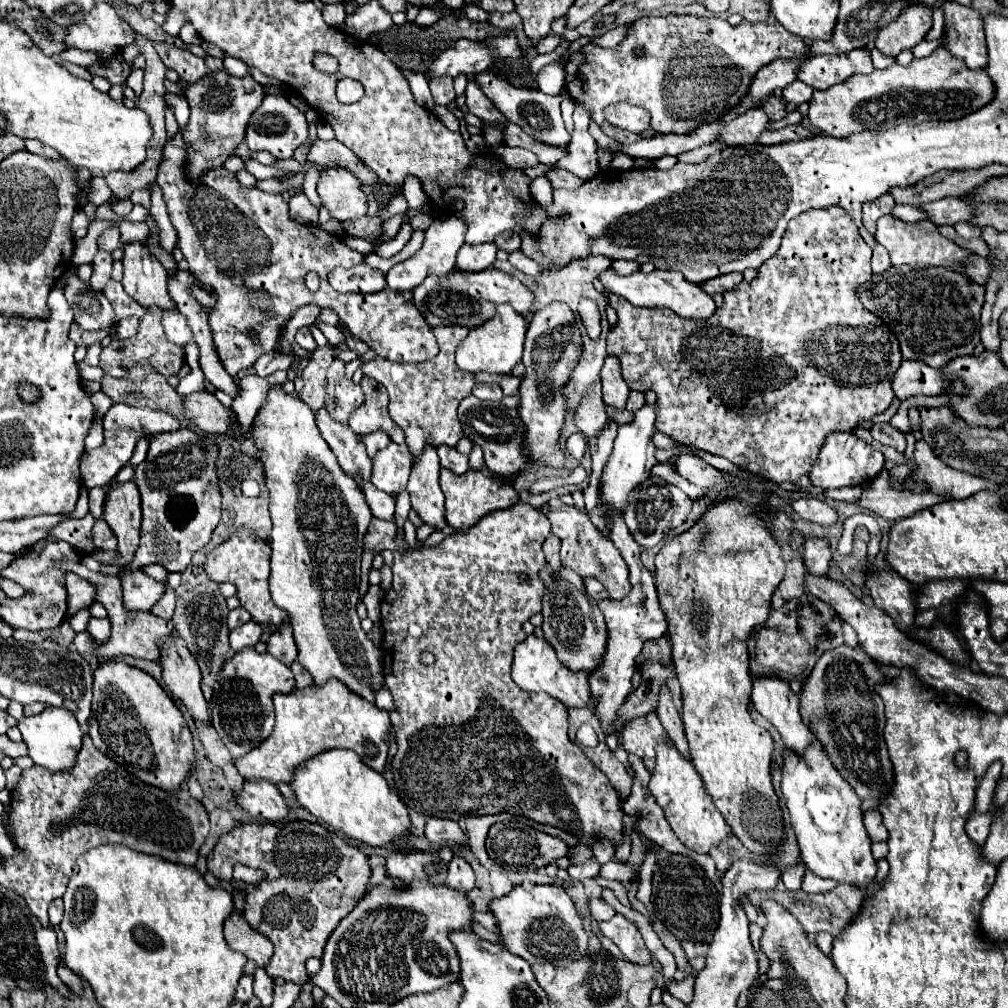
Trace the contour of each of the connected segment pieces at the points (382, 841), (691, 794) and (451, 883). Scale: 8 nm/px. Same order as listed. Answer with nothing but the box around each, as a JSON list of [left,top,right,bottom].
[[290,750,412,848],[648,744,732,854],[446,856,474,894]]

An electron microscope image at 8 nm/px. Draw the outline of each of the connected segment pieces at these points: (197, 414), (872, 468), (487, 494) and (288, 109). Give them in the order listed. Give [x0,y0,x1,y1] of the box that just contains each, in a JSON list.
[[184,392,240,434],[810,432,884,490],[440,468,518,532],[244,92,308,158]]

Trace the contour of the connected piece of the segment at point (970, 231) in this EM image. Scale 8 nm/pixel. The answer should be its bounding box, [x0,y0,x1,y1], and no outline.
[954,222,982,240]

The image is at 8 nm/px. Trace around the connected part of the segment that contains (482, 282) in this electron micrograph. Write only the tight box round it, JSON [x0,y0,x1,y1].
[412,268,534,328]

